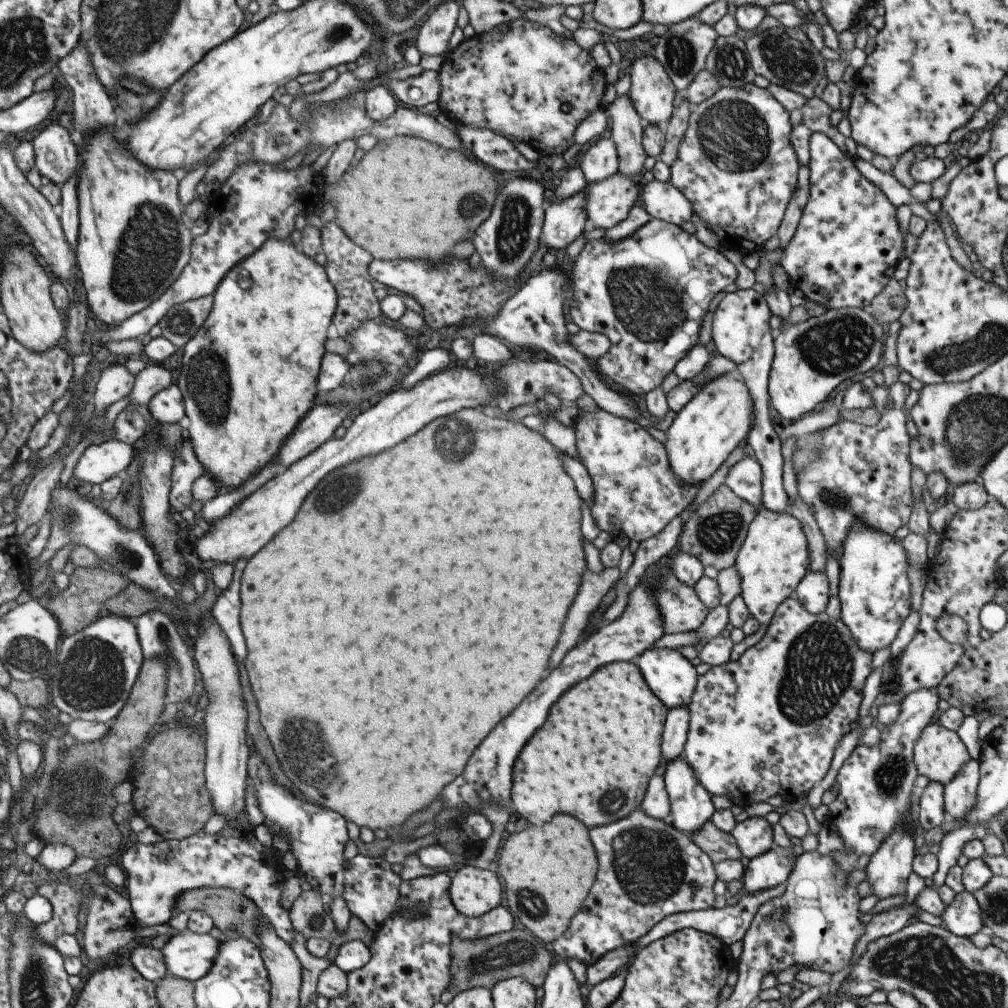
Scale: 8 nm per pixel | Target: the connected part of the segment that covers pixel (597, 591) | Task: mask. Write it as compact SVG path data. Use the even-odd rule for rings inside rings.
M603 567L599 573L587 570L583 574L577 596L575 596L573 604L569 606L567 620L561 628L561 636L553 648L551 658L549 658L549 666L547 666L549 670L561 662L561 658L567 654L567 648L571 650L575 647L579 634L583 632L583 628L588 623L588 618L596 610L601 598L605 596L605 592L611 589L620 577L621 574L617 567Z

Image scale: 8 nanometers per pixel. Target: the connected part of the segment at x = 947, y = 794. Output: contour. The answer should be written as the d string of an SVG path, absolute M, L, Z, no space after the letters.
M970 758L963 764L960 771L942 786L942 799L947 819L961 821L972 811L978 778L978 762Z

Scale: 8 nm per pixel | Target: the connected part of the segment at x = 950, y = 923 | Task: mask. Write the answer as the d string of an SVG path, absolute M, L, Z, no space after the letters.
M967 891L955 893L954 899L945 906L940 917L945 928L958 937L969 938L984 930L982 912L975 897Z

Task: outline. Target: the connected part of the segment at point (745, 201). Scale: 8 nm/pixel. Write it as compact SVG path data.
M752 82L739 88L720 86L713 96L691 106L677 156L669 166L668 181L689 201L691 212L717 236L719 246L746 255L759 252L765 240L775 236L796 187L799 170L789 143L791 128L787 111L766 88L757 87Z

